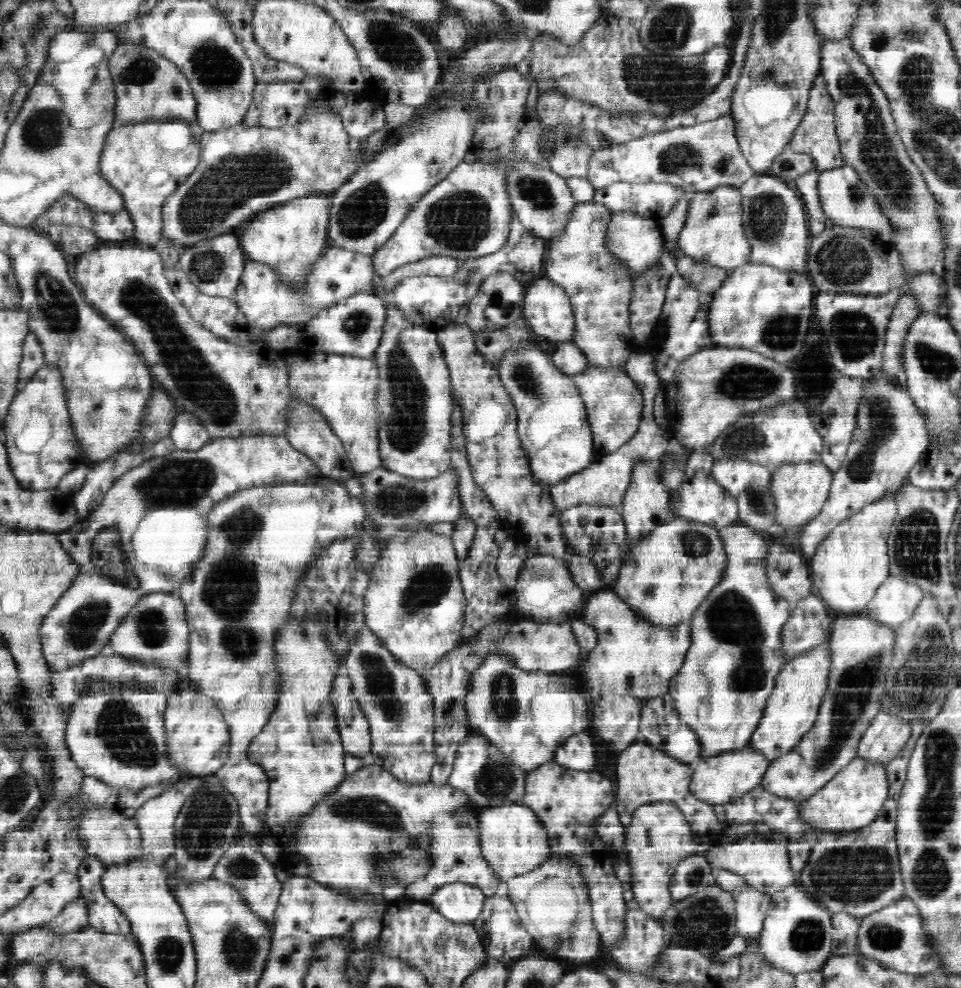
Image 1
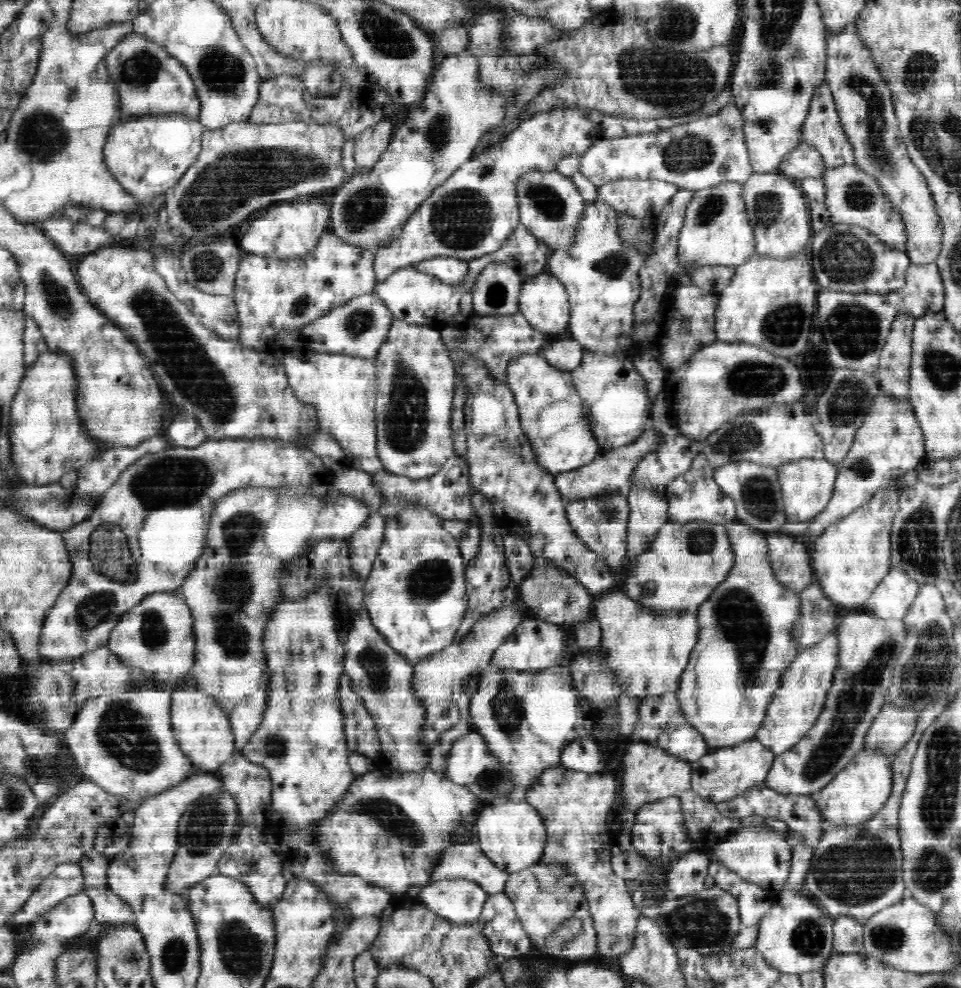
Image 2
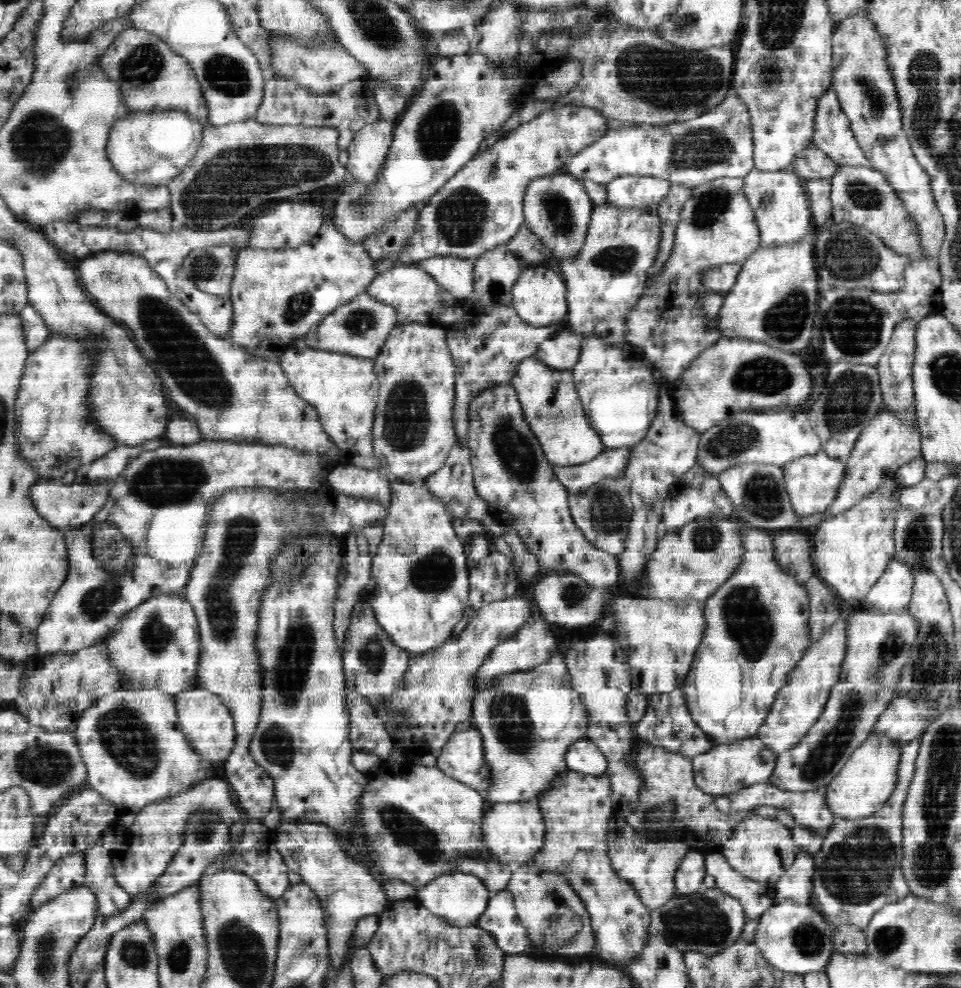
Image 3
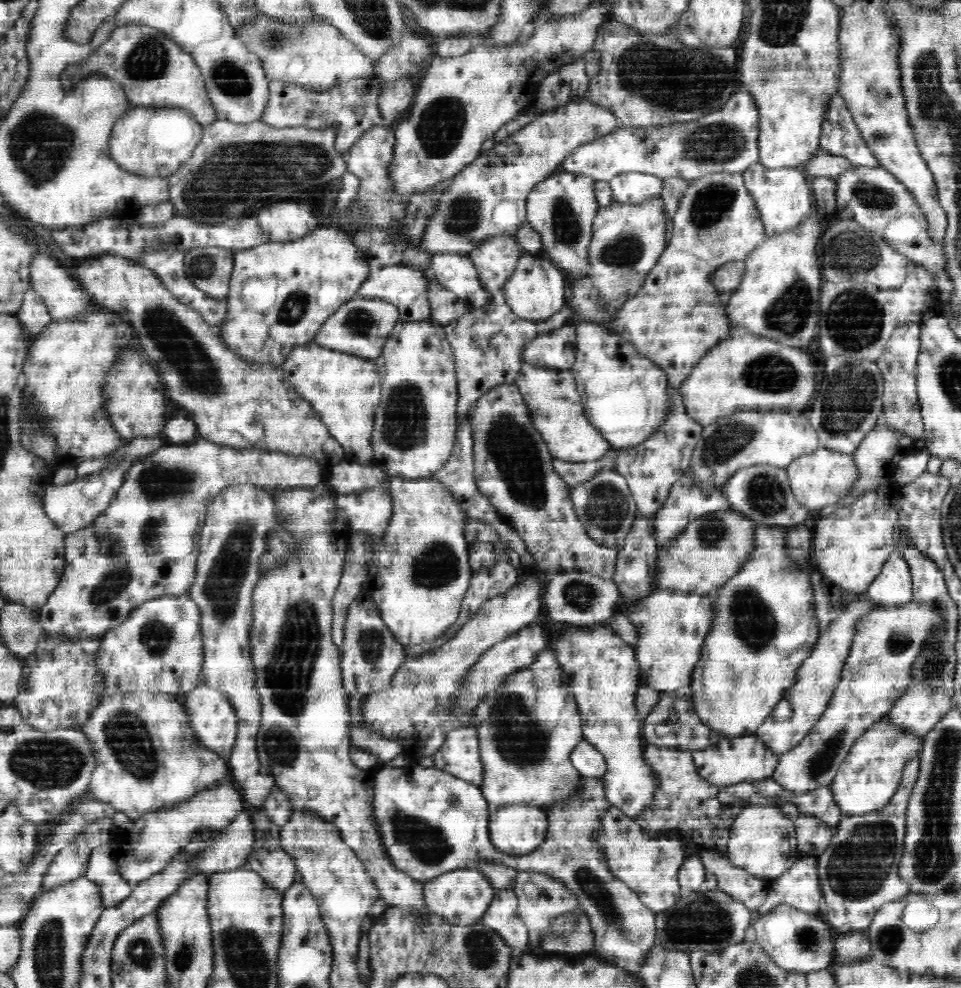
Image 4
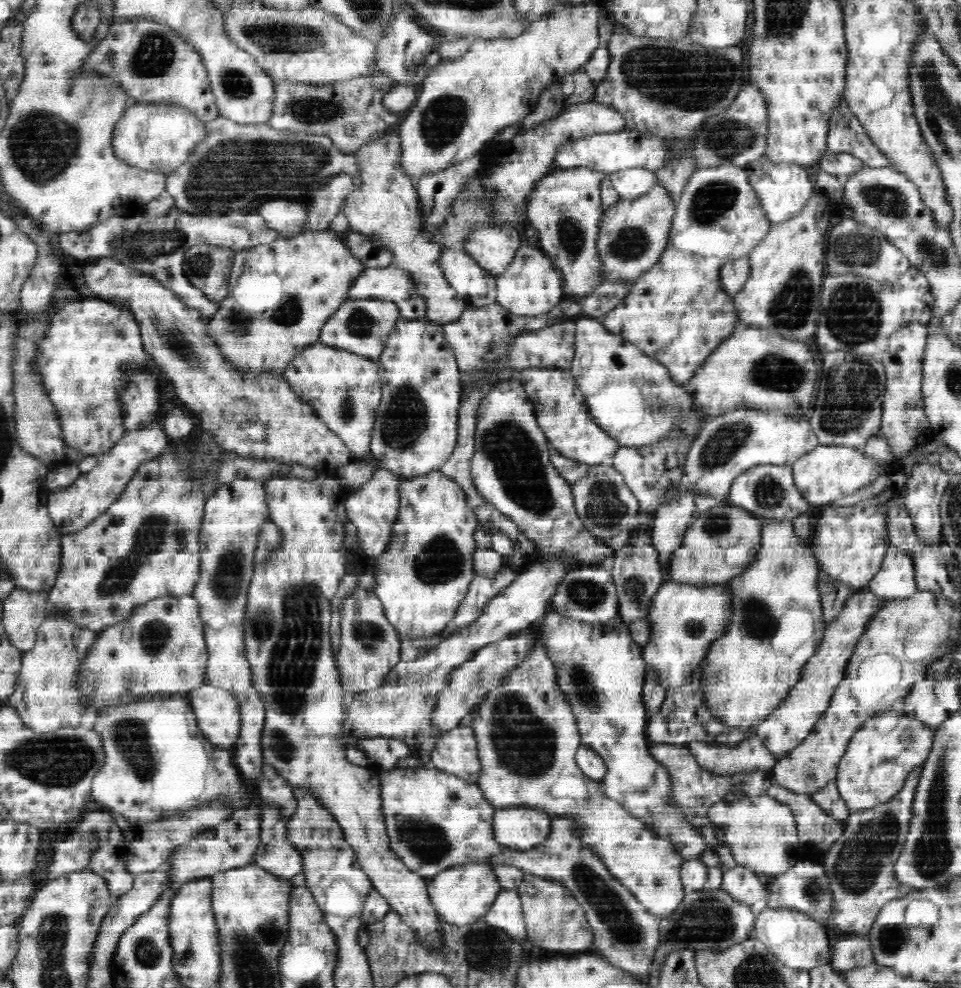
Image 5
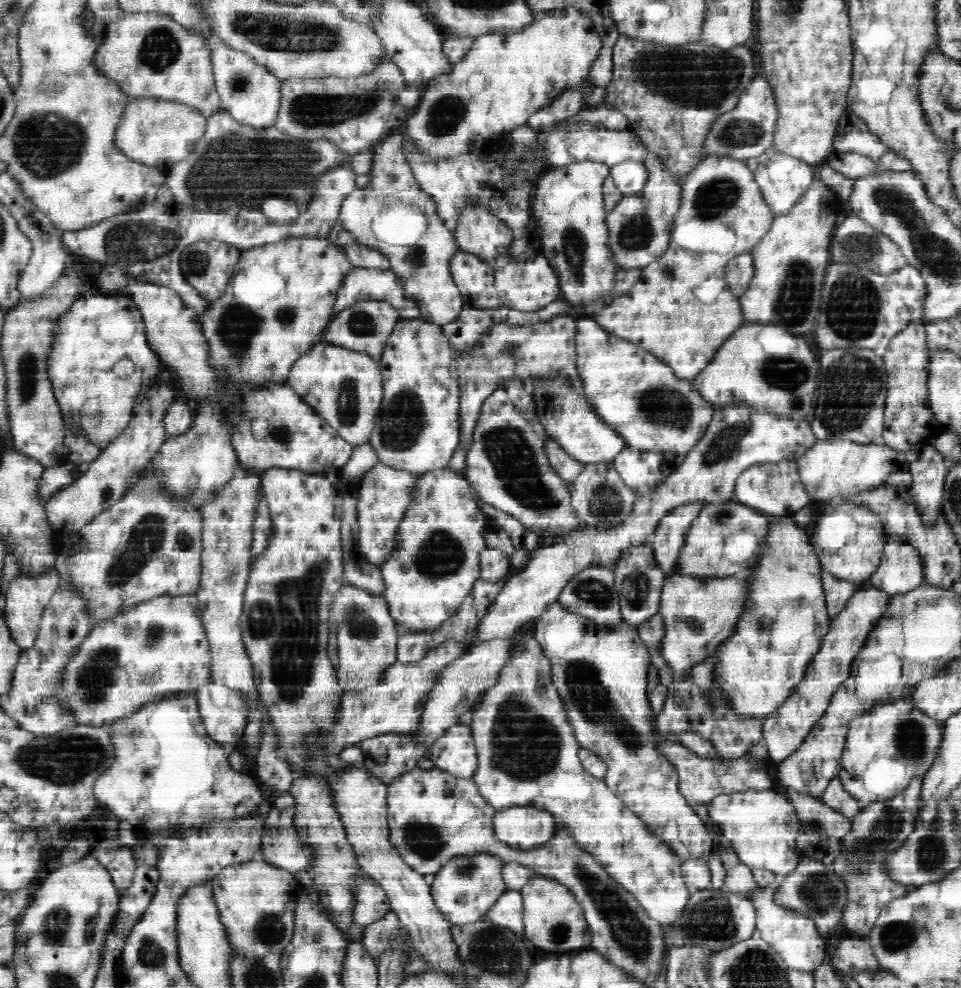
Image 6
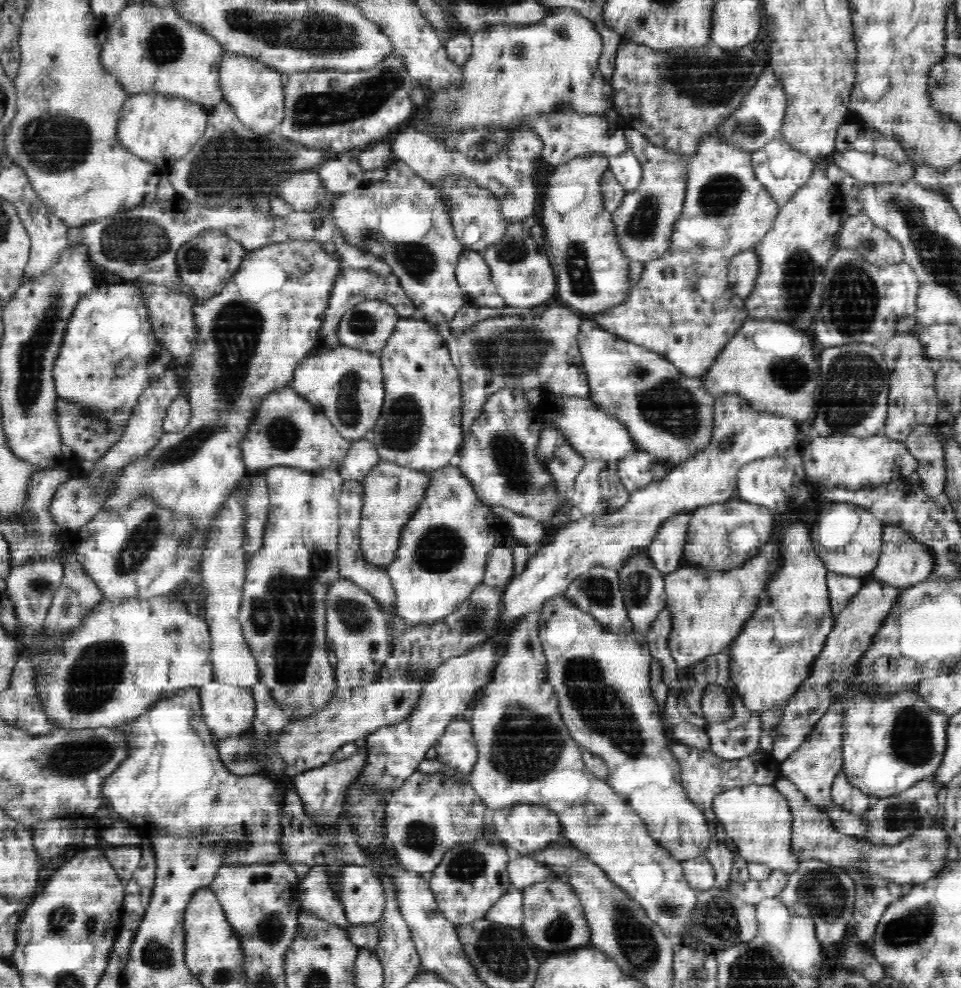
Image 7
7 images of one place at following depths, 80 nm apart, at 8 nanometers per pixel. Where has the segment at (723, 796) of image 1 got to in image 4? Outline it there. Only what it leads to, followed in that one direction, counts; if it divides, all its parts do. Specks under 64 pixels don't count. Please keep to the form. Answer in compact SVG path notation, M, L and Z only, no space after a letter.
M755 734L740 736L733 739L722 739L714 746L704 750L694 750L693 761L698 773L708 779L721 791L738 782L755 782L756 779L767 780L773 776L773 771L779 761L779 755L770 750Z

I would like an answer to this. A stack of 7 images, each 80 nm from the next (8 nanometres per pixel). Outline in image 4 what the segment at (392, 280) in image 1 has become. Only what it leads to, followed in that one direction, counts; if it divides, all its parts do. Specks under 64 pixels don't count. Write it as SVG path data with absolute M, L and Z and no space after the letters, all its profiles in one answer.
M434 254L430 270L448 290L457 294L470 307L480 308L492 304L492 291L482 285L475 262L466 254Z

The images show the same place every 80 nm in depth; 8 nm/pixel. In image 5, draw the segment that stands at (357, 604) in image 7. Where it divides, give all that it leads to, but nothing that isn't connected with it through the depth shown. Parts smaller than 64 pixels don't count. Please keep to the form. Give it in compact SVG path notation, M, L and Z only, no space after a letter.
M359 586L340 602L340 628L341 645L336 657L343 689L358 694L382 687L387 674L401 662L401 638L388 622L380 599Z

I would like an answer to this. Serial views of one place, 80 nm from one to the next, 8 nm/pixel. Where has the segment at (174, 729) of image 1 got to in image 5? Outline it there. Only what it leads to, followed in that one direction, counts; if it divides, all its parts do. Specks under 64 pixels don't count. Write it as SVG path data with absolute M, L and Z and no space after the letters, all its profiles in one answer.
M207 683L185 696L195 711L203 737L214 746L232 749L238 740L242 724L236 696Z

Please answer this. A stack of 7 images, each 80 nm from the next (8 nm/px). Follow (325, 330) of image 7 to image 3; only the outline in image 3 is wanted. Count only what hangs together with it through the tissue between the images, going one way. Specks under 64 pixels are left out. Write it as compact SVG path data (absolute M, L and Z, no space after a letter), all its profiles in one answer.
M419 264L396 265L384 274L377 274L370 282L368 295L396 308L400 323L420 322L428 325L441 325L441 314L445 310L444 302L455 303L458 300L450 291L443 289L436 279Z

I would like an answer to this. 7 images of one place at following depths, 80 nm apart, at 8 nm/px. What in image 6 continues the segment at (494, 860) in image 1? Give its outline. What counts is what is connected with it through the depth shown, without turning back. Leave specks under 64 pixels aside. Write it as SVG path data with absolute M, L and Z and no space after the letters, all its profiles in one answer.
M512 805L497 811L493 818L496 838L521 851L538 849L551 841L557 830L555 815L533 806Z

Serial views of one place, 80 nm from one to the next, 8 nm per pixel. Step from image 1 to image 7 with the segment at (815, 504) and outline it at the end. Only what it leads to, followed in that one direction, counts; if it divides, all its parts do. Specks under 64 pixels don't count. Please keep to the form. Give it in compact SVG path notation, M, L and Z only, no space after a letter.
M882 433L869 435L868 438L856 438L855 435L814 435L802 456L804 472L813 489L815 486L846 486L848 490L860 490L860 486L906 479L912 472L918 472L919 468L919 460L908 452L904 442L888 438Z

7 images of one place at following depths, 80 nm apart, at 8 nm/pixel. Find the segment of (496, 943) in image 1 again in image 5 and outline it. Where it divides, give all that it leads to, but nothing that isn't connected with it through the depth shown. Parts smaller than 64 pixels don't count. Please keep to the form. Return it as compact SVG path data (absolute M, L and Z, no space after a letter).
M502 889L483 918L518 942L527 937L521 898L515 889Z

